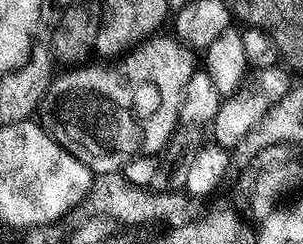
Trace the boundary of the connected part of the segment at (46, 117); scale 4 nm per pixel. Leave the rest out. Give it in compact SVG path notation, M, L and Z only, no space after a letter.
M153 35L147 41L140 42L135 49L129 49L123 55L117 56L115 59L98 59L93 65L89 63L80 63L75 67L68 67L65 73L57 72L52 78L50 87L46 91L46 95L40 103L38 110L38 122L41 128L45 130L61 147L65 148L70 155L76 156L96 175L105 173L118 173L123 170L124 165L130 164L136 157L156 155L167 145L170 135L176 126L181 124L180 108L182 107L182 95L186 91L186 83L190 83L190 75L198 72L198 57L191 49L187 49L171 36L160 37L161 35Z

